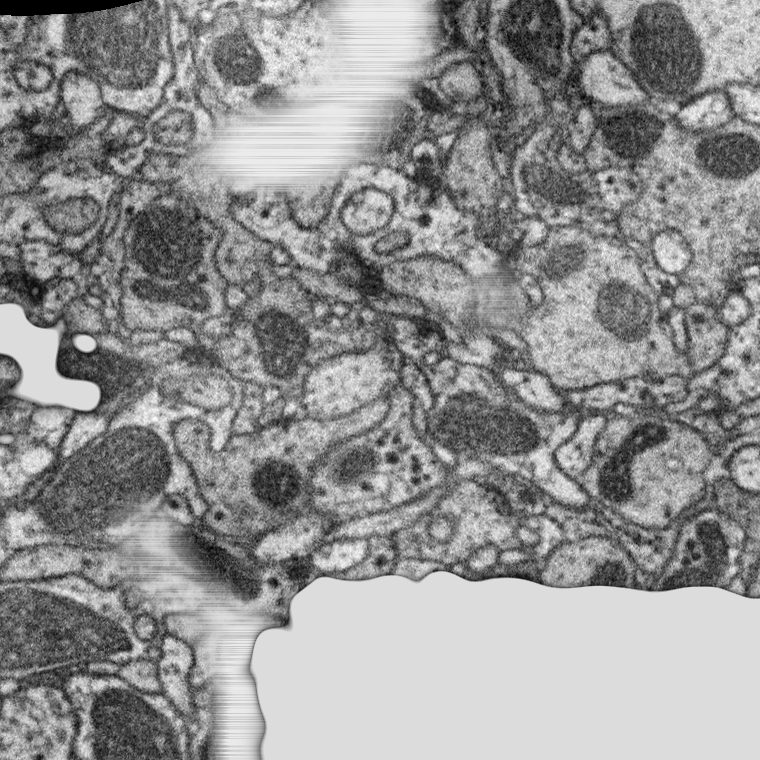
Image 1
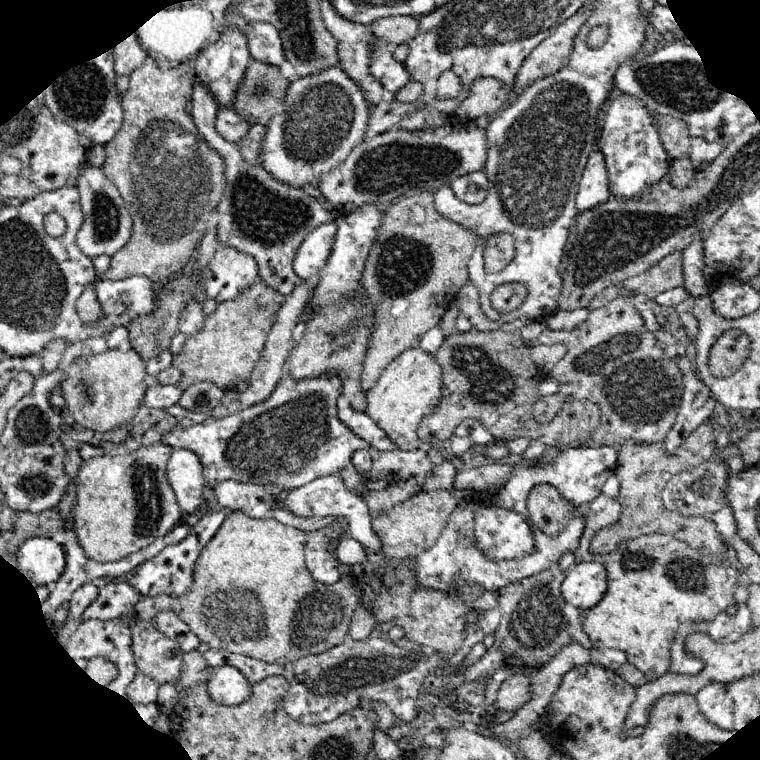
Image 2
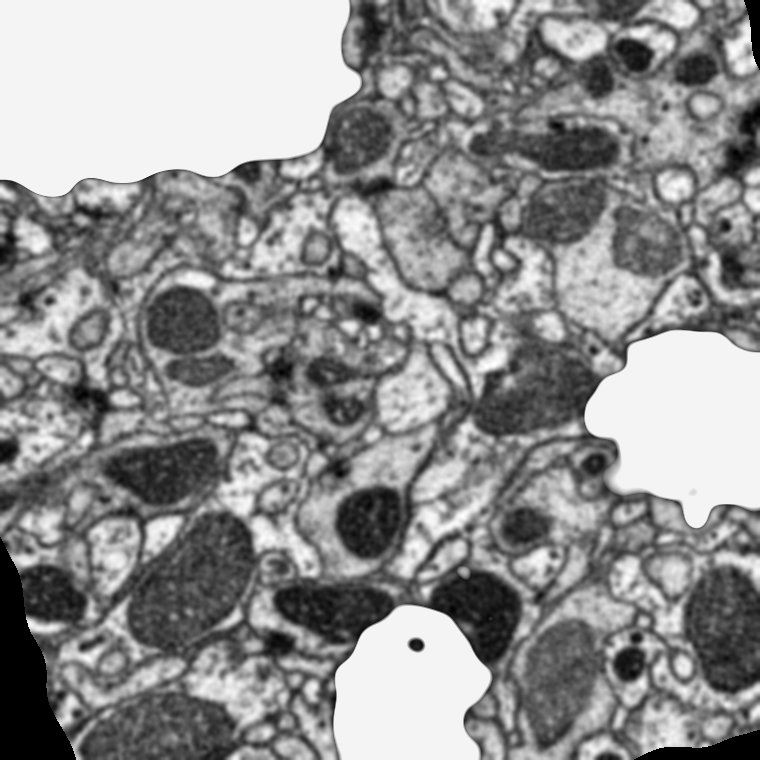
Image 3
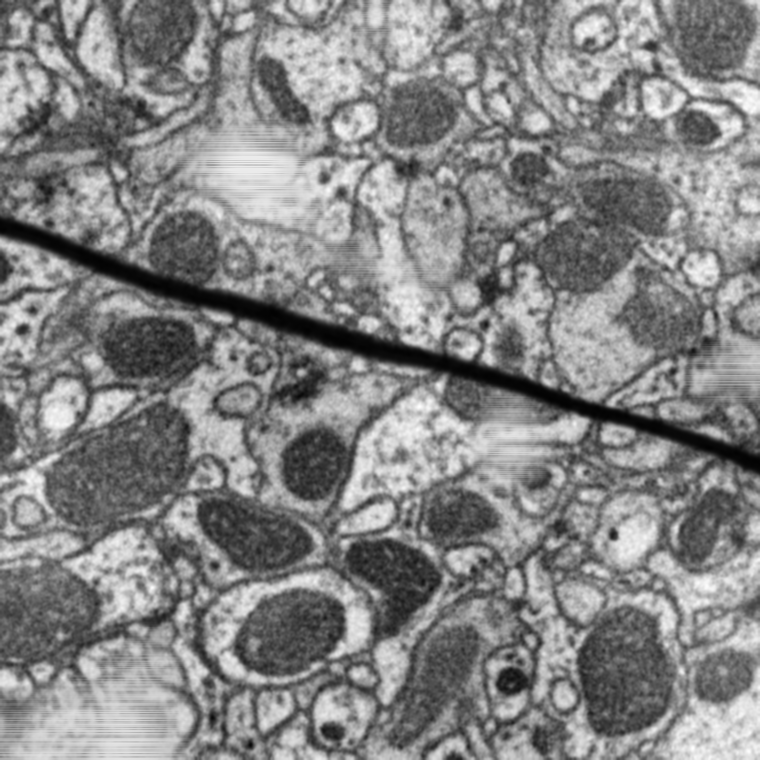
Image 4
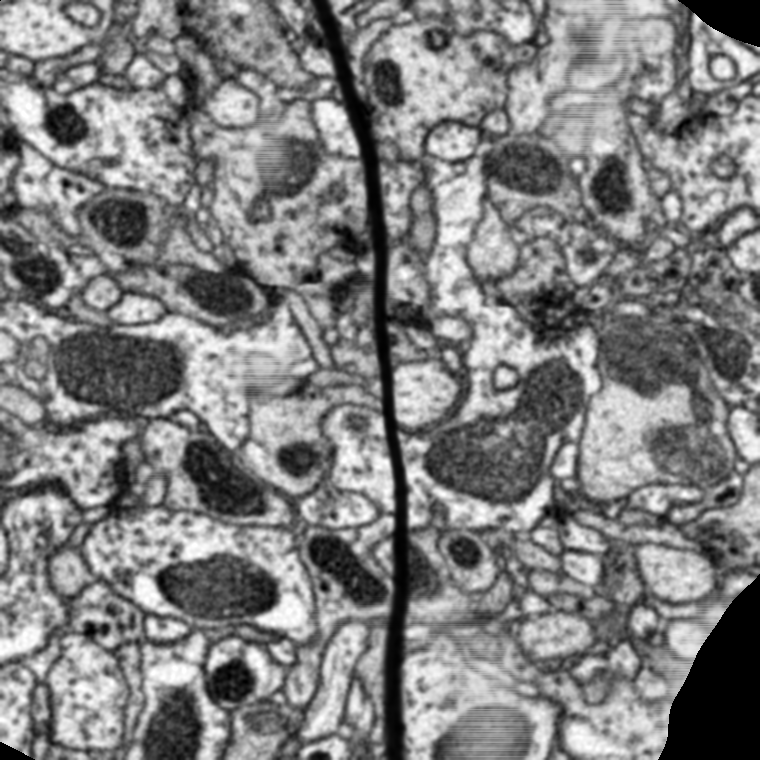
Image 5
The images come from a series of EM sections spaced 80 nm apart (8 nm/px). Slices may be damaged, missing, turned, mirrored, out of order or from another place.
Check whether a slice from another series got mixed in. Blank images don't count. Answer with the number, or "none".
none

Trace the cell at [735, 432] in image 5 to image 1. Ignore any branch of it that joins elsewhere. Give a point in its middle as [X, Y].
[672, 254]

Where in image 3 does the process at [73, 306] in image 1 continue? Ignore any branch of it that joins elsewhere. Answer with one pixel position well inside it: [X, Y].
[115, 424]

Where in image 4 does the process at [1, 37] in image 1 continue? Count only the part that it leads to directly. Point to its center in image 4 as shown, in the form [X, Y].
[51, 51]

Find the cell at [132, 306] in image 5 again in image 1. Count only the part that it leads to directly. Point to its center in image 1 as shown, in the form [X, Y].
[86, 427]

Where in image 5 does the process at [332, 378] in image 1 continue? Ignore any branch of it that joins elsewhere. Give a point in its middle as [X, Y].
[418, 393]

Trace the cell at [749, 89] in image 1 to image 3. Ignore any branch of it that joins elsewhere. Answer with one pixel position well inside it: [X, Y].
[681, 14]

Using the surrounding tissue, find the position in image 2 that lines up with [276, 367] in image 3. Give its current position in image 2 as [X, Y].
[539, 377]

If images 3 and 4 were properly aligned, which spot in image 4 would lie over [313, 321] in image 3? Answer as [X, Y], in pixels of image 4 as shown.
[309, 293]

